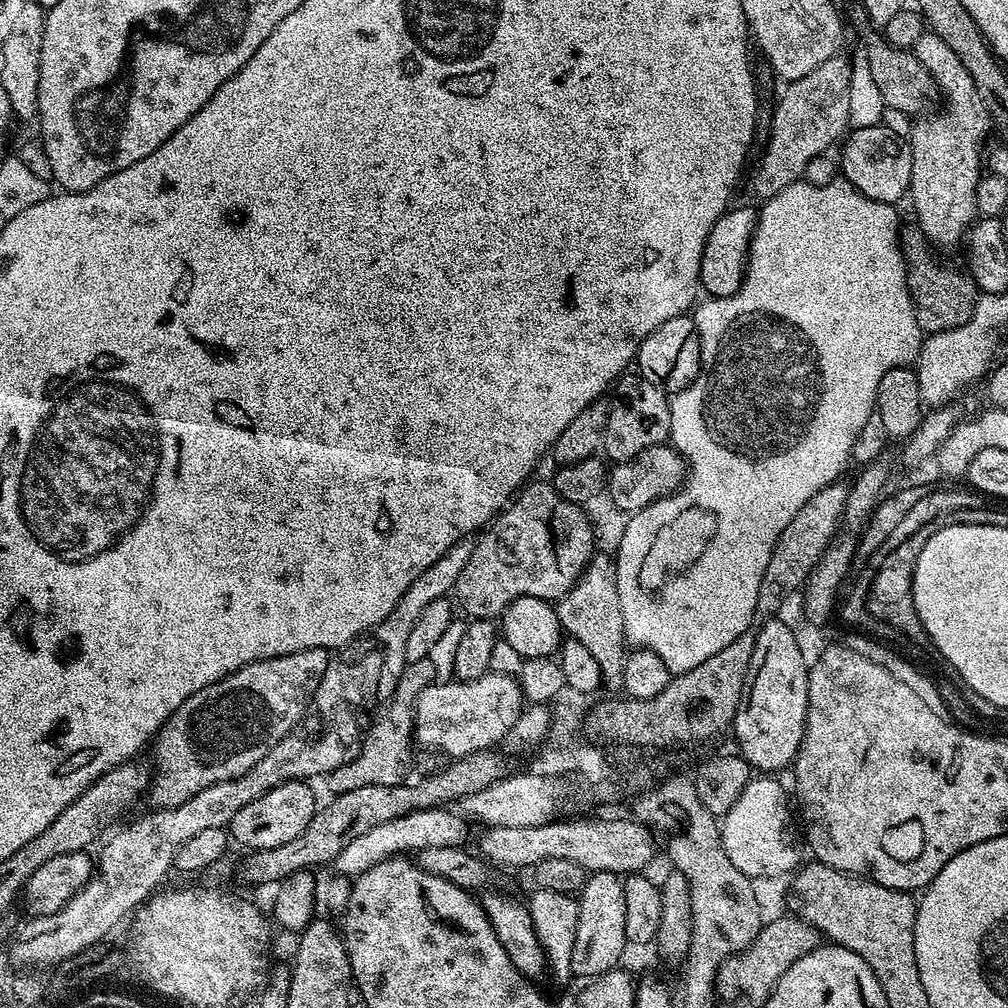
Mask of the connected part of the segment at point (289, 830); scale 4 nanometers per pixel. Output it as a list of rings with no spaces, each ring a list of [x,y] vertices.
[[[287,780],[262,794],[262,798],[254,798],[254,802],[246,802],[238,814],[228,824],[231,839],[236,840],[244,847],[244,850],[270,850],[278,846],[286,846],[310,826],[318,807],[316,792],[311,783],[303,780]]]

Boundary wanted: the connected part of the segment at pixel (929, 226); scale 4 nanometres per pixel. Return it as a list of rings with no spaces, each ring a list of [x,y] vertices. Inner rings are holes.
[[[921,42],[914,51],[918,62],[933,76],[948,109],[941,116],[924,114],[915,122],[910,135],[912,173],[910,201],[916,211],[915,223],[926,234],[929,244],[952,248],[963,241],[968,229],[976,223],[976,191],[982,179],[982,161],[986,156],[984,139],[988,136],[990,112],[985,97],[976,89],[970,70],[962,66],[962,58],[939,42]]]

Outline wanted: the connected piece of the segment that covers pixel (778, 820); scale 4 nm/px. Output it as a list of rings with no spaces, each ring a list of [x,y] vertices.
[[[770,776],[750,780],[720,822],[723,849],[734,866],[747,876],[788,874],[799,865],[796,834],[788,802],[783,788],[774,780]]]

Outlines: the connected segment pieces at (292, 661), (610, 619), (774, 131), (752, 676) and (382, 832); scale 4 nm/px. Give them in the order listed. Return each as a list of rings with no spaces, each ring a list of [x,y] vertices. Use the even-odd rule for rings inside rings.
[[[311,648],[259,660],[242,666],[226,678],[198,690],[198,694],[186,698],[186,702],[182,702],[182,706],[170,714],[154,737],[156,749],[152,752],[151,760],[154,771],[150,776],[150,797],[156,803],[153,805],[157,809],[182,806],[182,802],[186,802],[186,798],[194,798],[198,790],[206,790],[206,786],[214,786],[218,782],[230,782],[246,774],[246,770],[250,770],[250,766],[254,766],[254,762],[265,756],[279,740],[293,735],[295,728],[292,727],[303,718],[307,708],[309,711],[318,682],[322,682],[322,674],[326,674],[330,663],[328,656],[329,649]]]
[[[593,555],[576,584],[566,595],[555,601],[554,607],[560,619],[561,629],[571,639],[582,642],[582,646],[586,646],[590,654],[594,654],[594,662],[600,671],[603,687],[623,689],[626,637],[620,595],[616,585],[615,559],[611,555]]]
[[[837,54],[826,59],[817,70],[789,81],[777,106],[772,110],[770,136],[764,145],[760,164],[752,176],[752,190],[760,200],[799,183],[807,173],[809,162],[823,155],[849,127],[851,59]]]
[[[773,618],[764,621],[759,627],[755,629],[756,641],[754,642],[754,654],[750,654],[750,670],[746,674],[746,682],[742,690],[742,698],[738,702],[738,710],[736,717],[732,720],[731,731],[736,732],[736,744],[739,755],[743,756],[753,769],[759,770],[764,774],[776,774],[779,768],[784,768],[793,763],[796,759],[796,751],[800,748],[800,742],[804,737],[804,723],[806,722],[806,710],[808,709],[808,669],[810,667],[809,661],[804,661],[804,652],[800,649],[800,644],[796,641],[796,636],[792,633],[792,628],[788,624],[783,624],[782,619]]]
[[[440,806],[424,808],[420,812],[411,812],[402,818],[394,818],[390,822],[382,822],[382,826],[373,826],[372,829],[366,830],[366,834],[354,838],[354,842],[350,842],[350,846],[346,846],[342,854],[338,854],[334,862],[335,871],[349,878],[355,878],[373,868],[378,862],[397,854],[412,854],[422,848],[441,848],[442,846],[454,848],[463,845],[464,839],[468,836],[469,821],[463,815],[451,816],[446,811],[448,810]]]

